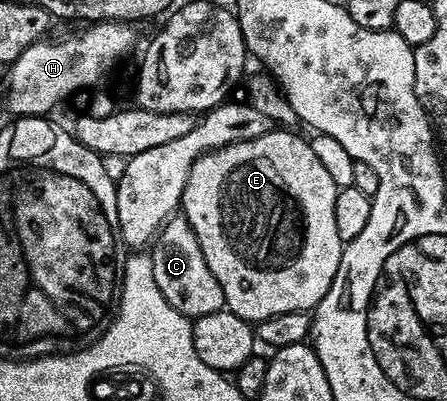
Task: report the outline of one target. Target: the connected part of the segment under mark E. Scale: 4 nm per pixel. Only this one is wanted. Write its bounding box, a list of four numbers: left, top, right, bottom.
[182,127,346,323]

